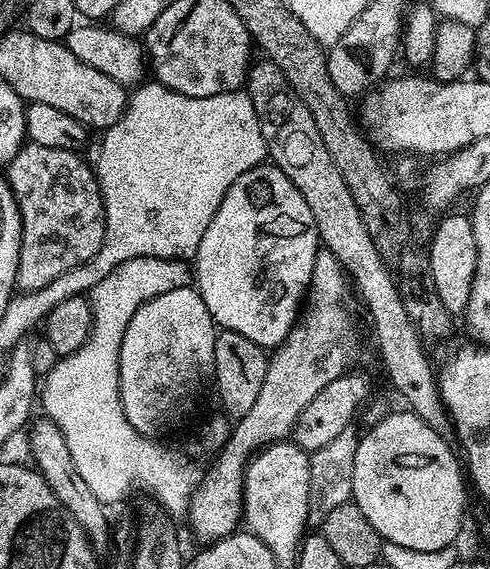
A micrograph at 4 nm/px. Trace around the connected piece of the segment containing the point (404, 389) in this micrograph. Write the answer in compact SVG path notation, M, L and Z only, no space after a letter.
M266 57L260 59L260 63L259 60L252 62L248 70L245 93L253 101L255 125L261 129L270 162L279 167L293 185L297 185L301 197L305 197L305 205L309 205L309 213L313 213L320 244L338 257L350 282L357 288L358 298L359 295L363 298L375 326L375 347L379 350L379 359L392 389L407 402L404 403L406 410L421 417L421 421L425 421L425 425L441 438L450 440L453 435L451 414L439 392L437 371L434 366L431 368L424 339L405 311L396 276L369 235L361 210L353 201L353 194L314 125L309 106L293 91L277 65Z

